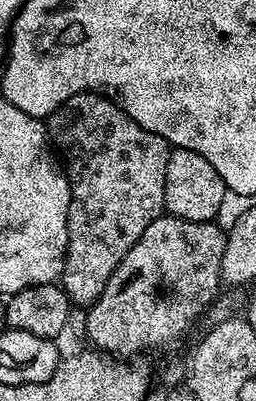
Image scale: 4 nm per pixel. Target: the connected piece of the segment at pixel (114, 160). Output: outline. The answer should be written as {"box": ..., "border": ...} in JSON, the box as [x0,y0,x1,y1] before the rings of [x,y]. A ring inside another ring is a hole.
{"box":[48,92,172,306],"border":[[[82,92],[68,98],[68,102],[64,102],[58,111],[48,117],[48,136],[64,161],[66,175],[70,177],[70,242],[60,284],[75,305],[91,306],[102,297],[112,274],[128,250],[136,246],[140,234],[148,230],[157,216],[163,215],[166,206],[166,171],[172,145],[160,138],[160,134],[144,130],[144,126],[137,124],[122,109],[122,105],[111,97],[96,92]]]}

